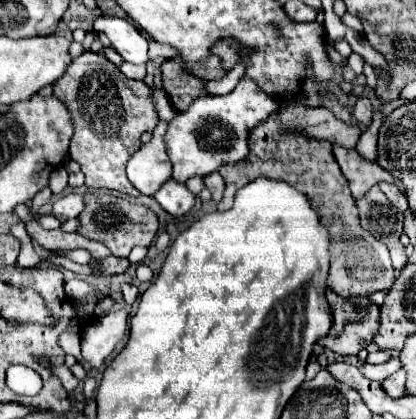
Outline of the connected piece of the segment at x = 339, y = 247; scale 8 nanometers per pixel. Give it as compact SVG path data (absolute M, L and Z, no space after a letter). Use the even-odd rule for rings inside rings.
M277 113L271 115L269 121L263 121L263 125L257 125L257 129L251 131L251 153L247 161L239 161L239 165L223 165L219 171L221 177L225 179L225 193L223 199L219 201L219 211L225 211L233 205L235 191L241 189L243 185L251 183L257 177L273 177L273 179L283 179L295 189L303 191L309 199L311 205L319 211L323 225L327 227L331 235L331 269L329 269L329 287L335 289L339 295L371 295L381 289L391 289L395 283L395 273L391 267L389 259L389 249L375 239L371 233L361 229L359 223L359 211L355 207L355 199L351 197L347 179L343 177L335 155L333 147L327 141L315 141L299 133L287 133L281 129ZM271 137L283 137L275 139ZM269 149L277 151L269 151ZM269 153L277 153L277 161L269 161Z

